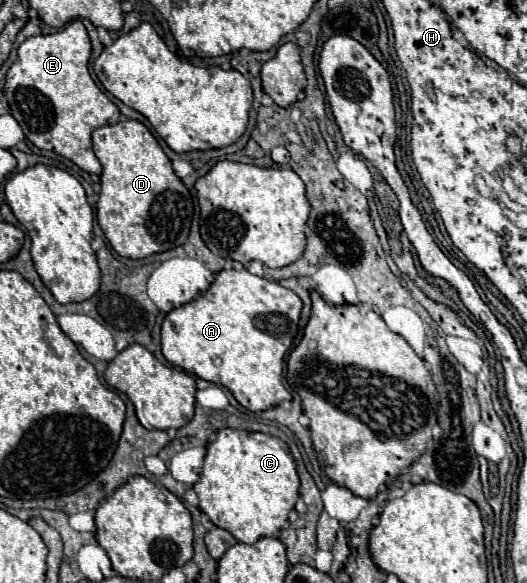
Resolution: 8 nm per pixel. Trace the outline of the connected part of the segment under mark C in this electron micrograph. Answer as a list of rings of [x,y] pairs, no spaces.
[[[220,429],[206,449],[204,469],[194,491],[200,499],[200,509],[216,527],[230,531],[240,543],[252,545],[284,527],[288,513],[296,505],[298,487],[296,465],[284,441],[266,433]]]

